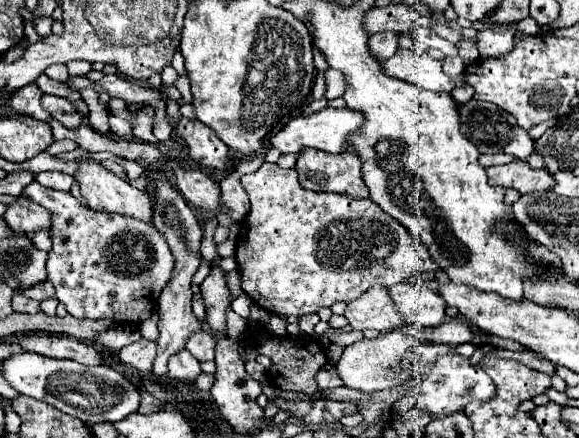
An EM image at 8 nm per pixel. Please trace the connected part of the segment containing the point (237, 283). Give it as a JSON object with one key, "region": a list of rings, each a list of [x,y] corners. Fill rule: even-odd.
{"region":[[[231,270],[231,272],[225,272],[225,278],[227,278],[227,288],[231,290],[231,296],[237,298],[237,290],[241,290],[241,278],[239,278],[239,272],[237,270]]]}

